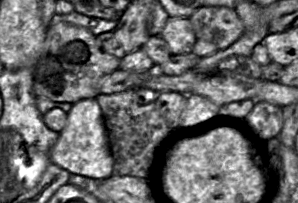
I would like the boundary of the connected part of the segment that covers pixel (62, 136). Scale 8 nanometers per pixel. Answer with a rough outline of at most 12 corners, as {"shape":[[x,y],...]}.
{"shape":[[95,98],[73,104],[50,158],[105,180],[113,157]]}

